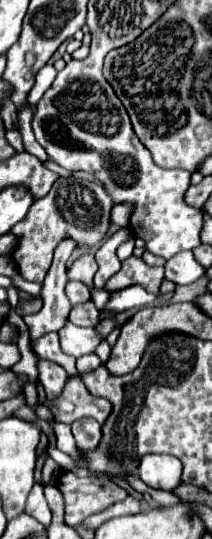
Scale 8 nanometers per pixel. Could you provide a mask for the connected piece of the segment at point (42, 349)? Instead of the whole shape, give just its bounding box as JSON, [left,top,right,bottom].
[31,332,79,376]

